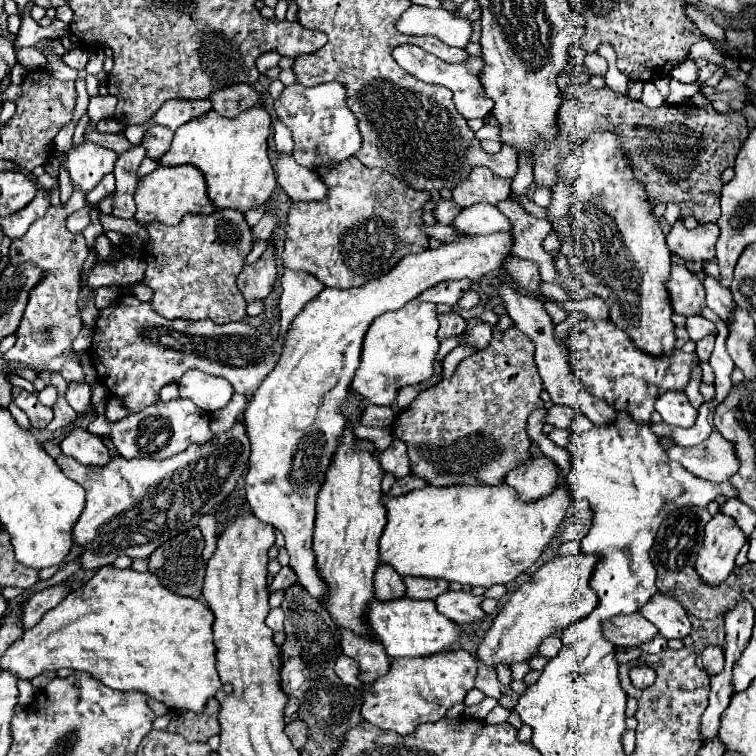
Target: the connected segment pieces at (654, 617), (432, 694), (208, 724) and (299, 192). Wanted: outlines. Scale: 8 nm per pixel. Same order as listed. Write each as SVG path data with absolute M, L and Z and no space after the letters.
M656 594L652 600L640 610L658 630L664 638L686 638L692 632L690 618L682 604L678 600L672 600L672 596Z
M454 650L448 654L420 656L420 658L396 658L382 680L364 692L362 716L380 730L392 730L408 736L418 724L436 722L446 716L446 710L456 702L462 702L468 690L474 688L476 656L468 650Z
M210 700L208 708L200 714L188 710L172 710L172 720L168 724L168 732L182 734L188 742L206 742L210 736L220 734L220 704L218 700Z
M278 156L276 178L294 202L322 202L328 196L328 186L318 172L296 164L292 156Z

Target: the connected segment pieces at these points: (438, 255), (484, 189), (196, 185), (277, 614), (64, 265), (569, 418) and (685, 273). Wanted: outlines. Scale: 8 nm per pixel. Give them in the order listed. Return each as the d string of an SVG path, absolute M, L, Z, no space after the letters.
M510 234L460 236L460 240L440 244L436 250L404 256L388 274L358 288L324 288L290 324L278 366L254 392L244 412L244 424L252 444L246 500L256 518L282 532L290 566L310 596L322 598L324 594L324 584L316 574L312 554L316 496L326 480L332 456L340 446L340 436L348 422L340 414L340 406L360 364L362 338L368 326L376 316L402 308L408 300L442 280L480 280L484 274L500 268L510 248Z
M474 168L472 176L452 190L452 198L460 208L470 208L474 204L498 204L508 198L508 192L508 178L500 178L488 168Z
M190 164L184 166L160 166L138 182L138 190L134 194L136 202L136 220L146 222L162 222L168 226L176 226L186 214L212 214L216 212L214 202L208 198L206 180L200 170Z
M272 608L268 618L266 618L266 626L272 628L274 632L284 630L284 610L282 608Z
M72 192L70 200L66 204L58 204L58 206L50 206L46 210L46 216L44 218L38 218L36 222L30 224L30 228L26 230L24 236L12 240L10 244L10 264L12 266L20 266L20 264L32 264L32 266L38 266L38 268L44 268L44 276L42 280L30 290L30 296L28 296L28 304L26 304L26 310L24 310L24 316L20 320L20 326L16 330L16 344L10 352L6 352L4 356L8 360L18 360L22 362L24 366L28 368L34 368L38 374L44 374L48 372L48 362L62 356L64 350L68 350L72 346L72 340L78 336L78 332L82 330L82 320L80 320L80 314L78 314L78 308L76 308L76 300L78 300L78 290L80 290L80 268L82 268L82 262L86 260L88 256L88 248L86 248L86 240L82 234L72 234L68 232L66 228L66 218L74 212L74 210L80 210L82 206L86 204L86 196L84 192Z
M554 404L546 414L546 422L554 424L554 428L570 428L576 418L578 412L572 406L558 406L558 404Z
M684 264L672 266L672 280L668 280L668 292L672 292L672 308L676 314L702 314L702 308L706 306L706 290L702 286L702 280Z

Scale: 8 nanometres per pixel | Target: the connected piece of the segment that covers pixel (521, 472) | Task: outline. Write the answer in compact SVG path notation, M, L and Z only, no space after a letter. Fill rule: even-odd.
M542 456L542 458L530 458L528 462L514 468L514 472L508 472L506 484L512 486L518 496L524 502L536 502L548 496L556 488L556 464Z

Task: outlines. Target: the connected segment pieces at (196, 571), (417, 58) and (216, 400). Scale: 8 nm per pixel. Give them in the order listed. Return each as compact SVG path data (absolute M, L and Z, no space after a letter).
M190 528L188 532L164 542L156 552L150 554L148 558L148 572L156 574L158 580L174 594L188 596L188 598L200 598L202 596L202 586L204 586L204 560L202 560L202 550L204 550L204 536L200 528Z
M398 46L398 48L394 48L392 56L394 56L396 64L398 64L404 72L412 74L414 78L418 78L418 80L422 80L422 82L440 84L440 86L450 88L450 90L454 92L454 104L456 104L458 112L460 112L464 118L468 118L468 120L470 120L470 118L486 118L486 116L490 114L490 110L492 110L494 104L492 104L492 100L486 96L484 86L482 86L482 82L480 82L480 76L478 76L478 74L480 74L482 68L484 68L484 60L480 60L478 56L470 56L470 60L468 60L466 64L448 64L448 62L436 58L434 54L424 52L424 50L418 48L418 46Z
M186 372L186 376L178 380L178 386L182 398L190 398L206 412L216 412L224 408L234 394L234 388L232 384L228 384L228 380L204 372Z

